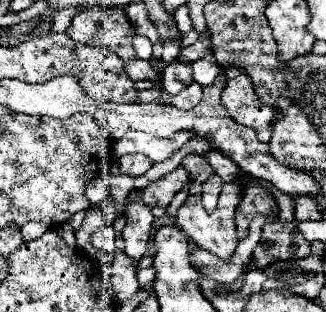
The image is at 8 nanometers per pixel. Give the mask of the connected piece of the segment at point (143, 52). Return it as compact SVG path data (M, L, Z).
M135 35L133 47L136 51L137 59L151 59L151 41L147 37Z

